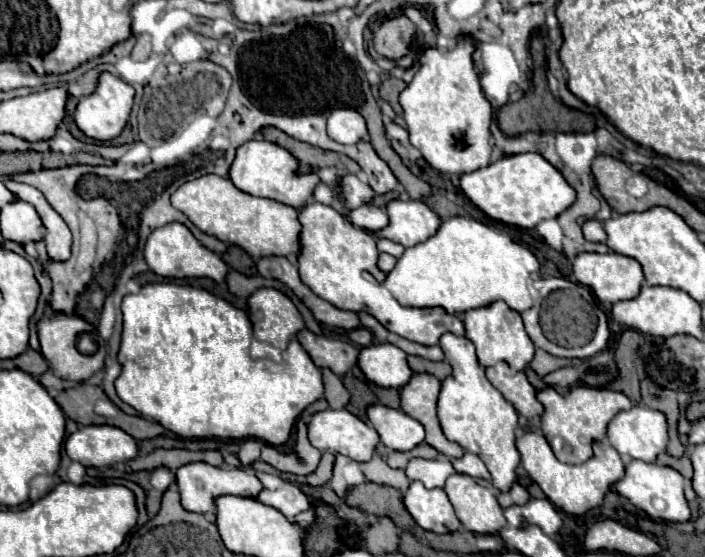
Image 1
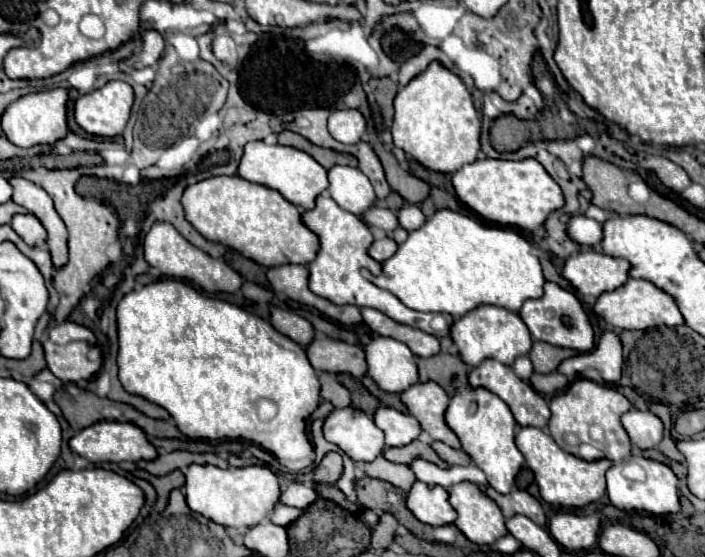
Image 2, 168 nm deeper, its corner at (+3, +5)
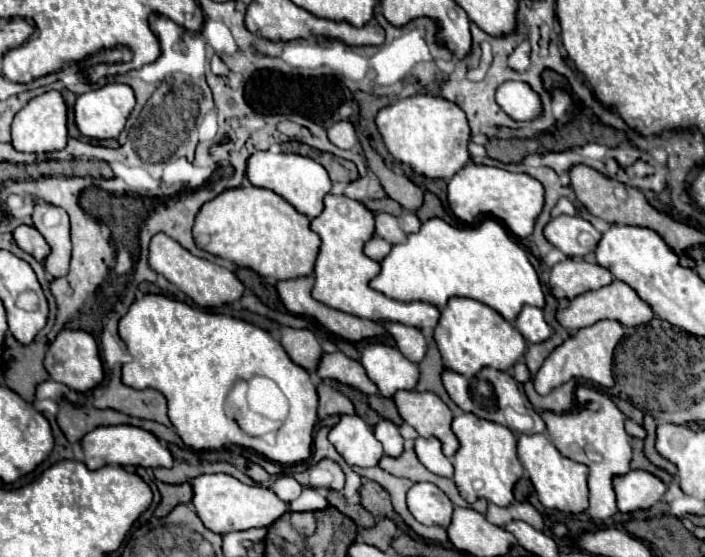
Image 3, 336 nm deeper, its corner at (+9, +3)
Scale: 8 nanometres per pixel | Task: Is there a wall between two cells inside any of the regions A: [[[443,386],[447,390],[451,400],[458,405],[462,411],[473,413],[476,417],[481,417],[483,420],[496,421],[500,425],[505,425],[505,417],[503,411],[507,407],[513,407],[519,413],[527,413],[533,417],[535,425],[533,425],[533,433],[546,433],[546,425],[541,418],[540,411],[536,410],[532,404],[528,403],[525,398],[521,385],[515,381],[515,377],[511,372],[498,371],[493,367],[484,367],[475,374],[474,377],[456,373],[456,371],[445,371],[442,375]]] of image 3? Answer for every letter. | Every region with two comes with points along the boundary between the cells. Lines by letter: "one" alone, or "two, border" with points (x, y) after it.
A: one

